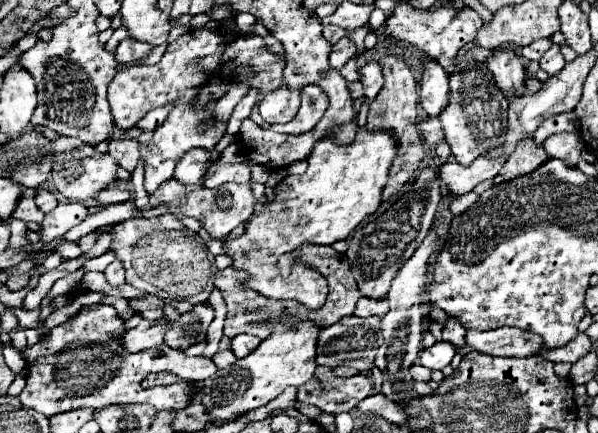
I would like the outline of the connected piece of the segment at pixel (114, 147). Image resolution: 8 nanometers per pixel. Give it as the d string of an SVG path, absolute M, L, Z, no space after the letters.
M120 138L110 142L108 154L128 172L136 168L136 162L140 158L140 142L136 138Z

